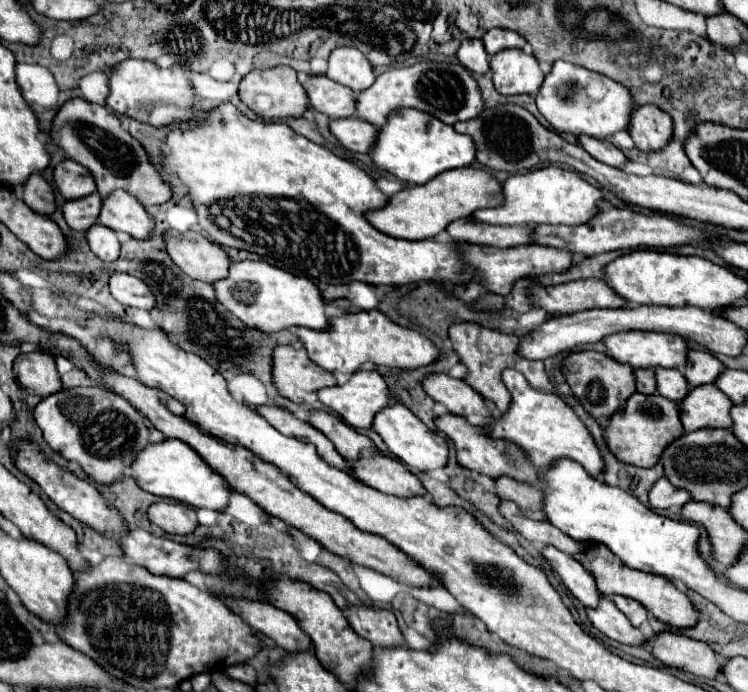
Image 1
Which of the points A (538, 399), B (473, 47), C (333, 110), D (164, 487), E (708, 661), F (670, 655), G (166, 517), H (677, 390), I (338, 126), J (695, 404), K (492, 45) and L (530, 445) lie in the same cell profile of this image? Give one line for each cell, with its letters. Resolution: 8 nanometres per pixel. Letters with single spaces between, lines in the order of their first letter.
A L
B
C
D
E F
G
H
I
J
K

